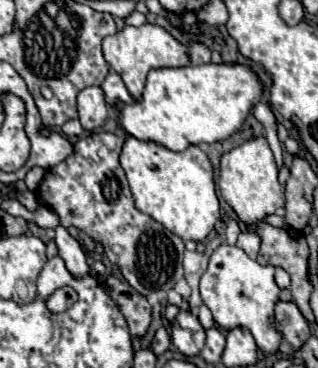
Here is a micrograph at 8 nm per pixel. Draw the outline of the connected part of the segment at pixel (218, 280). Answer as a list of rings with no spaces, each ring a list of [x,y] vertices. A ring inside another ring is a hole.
[[[222,244],[212,252],[208,270],[200,280],[200,296],[212,310],[216,326],[224,330],[246,326],[256,338],[258,348],[262,348],[264,352],[276,352],[280,344],[280,334],[272,330],[274,304],[278,302],[278,294],[280,288],[274,282],[274,268],[258,264],[244,250],[228,244]]]

